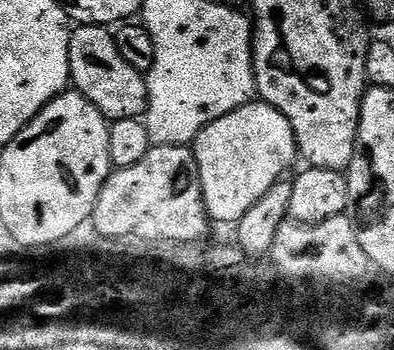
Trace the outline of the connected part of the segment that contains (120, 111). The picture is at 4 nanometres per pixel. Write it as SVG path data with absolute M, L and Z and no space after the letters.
M97 24L75 27L70 34L68 58L73 87L81 96L88 98L88 102L92 102L92 106L96 106L107 121L145 117L148 102L146 77L124 62L120 50L116 50L114 34L109 27Z

